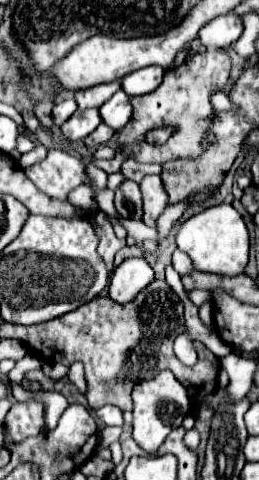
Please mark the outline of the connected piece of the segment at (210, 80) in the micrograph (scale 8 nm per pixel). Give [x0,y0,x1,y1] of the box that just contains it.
[116,50,230,164]

